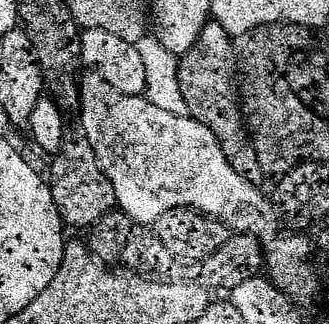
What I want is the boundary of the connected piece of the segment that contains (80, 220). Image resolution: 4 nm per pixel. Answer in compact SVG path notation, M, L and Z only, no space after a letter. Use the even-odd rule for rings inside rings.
M65 140L64 148L51 158L52 177L50 176L50 188L52 198L60 212L60 220L65 226L76 229L91 230L103 219L109 216L114 209L112 185L104 178L104 172L96 162L96 156L91 145Z

